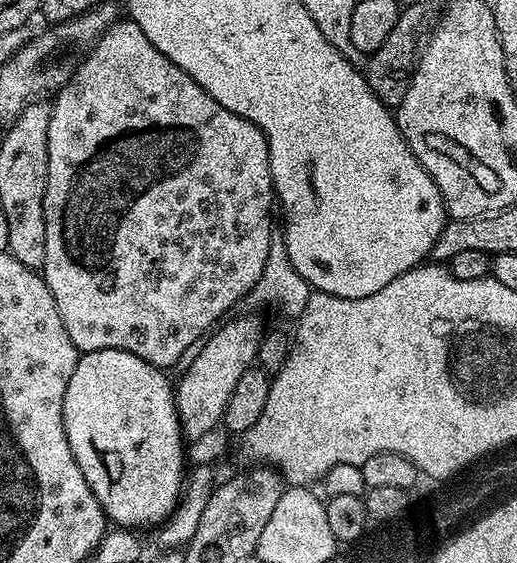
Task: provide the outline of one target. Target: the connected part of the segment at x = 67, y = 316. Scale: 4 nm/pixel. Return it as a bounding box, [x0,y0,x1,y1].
[40,21,275,369]

